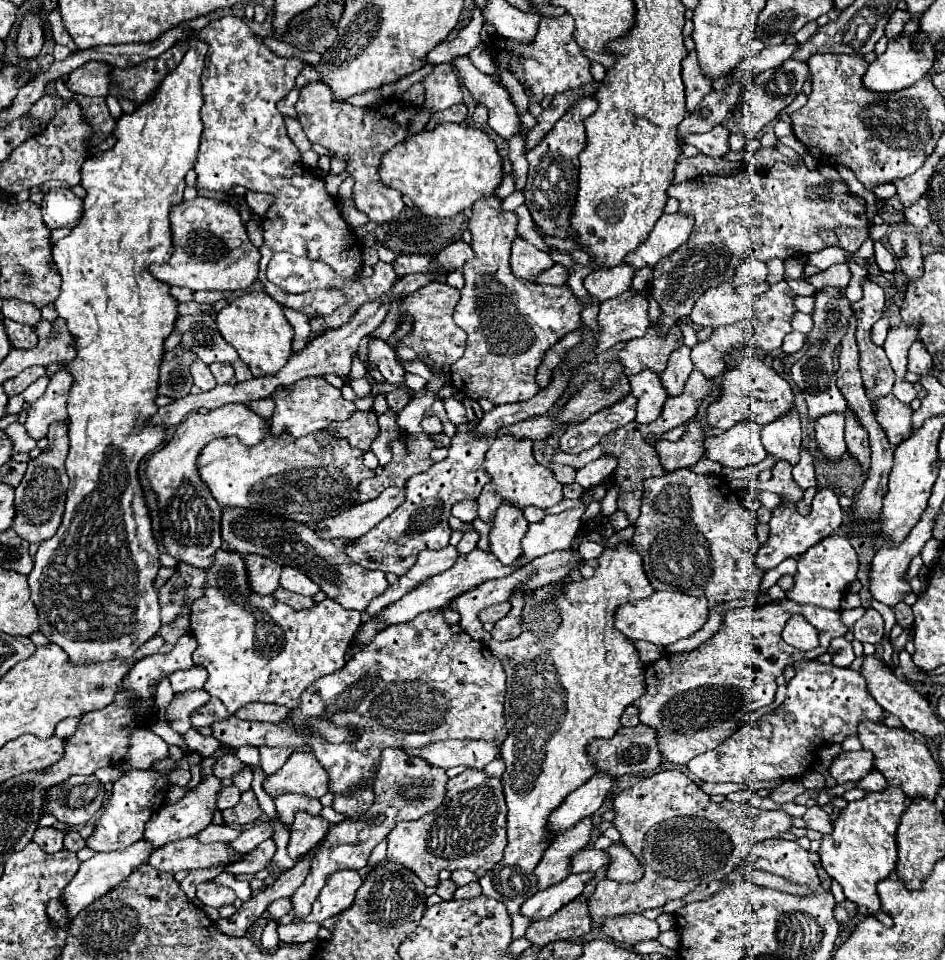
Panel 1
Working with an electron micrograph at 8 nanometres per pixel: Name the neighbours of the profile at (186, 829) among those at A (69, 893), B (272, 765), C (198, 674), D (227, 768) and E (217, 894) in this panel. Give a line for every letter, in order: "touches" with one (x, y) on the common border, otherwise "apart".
A: touches (149, 842)
B: apart
C: apart
D: touches (214, 764)
E: apart

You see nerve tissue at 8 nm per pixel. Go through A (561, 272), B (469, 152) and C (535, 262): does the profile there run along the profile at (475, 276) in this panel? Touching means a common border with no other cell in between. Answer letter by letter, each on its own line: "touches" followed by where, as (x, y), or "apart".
A: touches (550, 284)
B: touches (482, 198)
C: touches (512, 270)

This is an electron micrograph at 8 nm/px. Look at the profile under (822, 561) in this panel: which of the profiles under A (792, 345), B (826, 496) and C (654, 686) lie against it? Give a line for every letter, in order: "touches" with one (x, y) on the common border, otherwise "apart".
A: apart
B: touches (816, 543)
C: touches (812, 604)

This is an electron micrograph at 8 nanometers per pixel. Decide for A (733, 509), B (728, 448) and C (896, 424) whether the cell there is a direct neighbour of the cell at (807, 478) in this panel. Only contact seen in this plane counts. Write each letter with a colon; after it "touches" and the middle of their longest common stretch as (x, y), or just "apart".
A: apart
B: apart
C: apart

